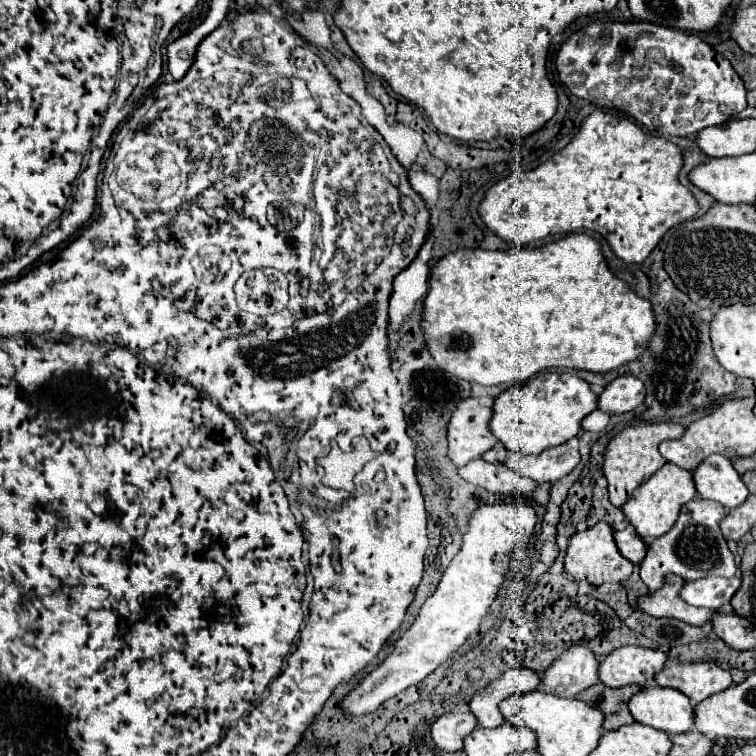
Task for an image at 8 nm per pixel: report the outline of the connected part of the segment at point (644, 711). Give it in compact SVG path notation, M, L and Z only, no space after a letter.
M643 689L629 701L629 711L639 723L669 735L689 733L693 729L693 705L677 689Z

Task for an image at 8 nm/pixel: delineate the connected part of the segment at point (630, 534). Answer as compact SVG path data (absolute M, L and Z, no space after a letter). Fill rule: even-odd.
M627 525L623 531L615 531L615 543L621 555L635 565L641 563L641 559L645 557L647 543L637 535L637 531L633 531L633 525Z

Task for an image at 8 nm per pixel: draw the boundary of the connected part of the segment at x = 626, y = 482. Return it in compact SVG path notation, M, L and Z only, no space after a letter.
M653 423L653 425L625 427L617 437L611 439L607 453L605 453L603 471L605 471L605 477L609 481L609 499L613 505L623 507L623 503L629 499L629 495L633 495L633 491L645 479L649 479L653 473L657 473L661 469L661 465L667 463L663 459L663 455L659 453L659 445L667 439L681 439L681 433L685 433L683 425Z

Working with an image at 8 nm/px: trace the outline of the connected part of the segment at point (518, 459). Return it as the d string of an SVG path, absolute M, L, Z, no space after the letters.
M557 445L545 449L541 455L519 455L509 453L507 467L513 471L537 481L537 483L555 483L563 477L567 477L581 461L581 455L577 449L571 449L569 445Z

